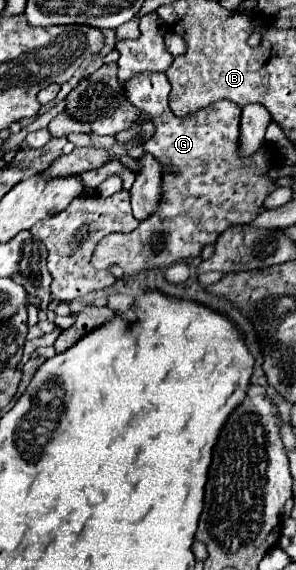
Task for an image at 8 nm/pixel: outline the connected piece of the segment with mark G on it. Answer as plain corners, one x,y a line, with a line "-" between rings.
147,74
147,76
135,76
135,80
131,80
131,84
127,84
127,98
145,114
149,114
153,118
153,124
157,126
157,132
153,138
147,140
147,144
143,144
143,148
153,154
163,166
167,166
169,174
163,176
163,200
159,204
157,214
153,214
151,218
143,220
139,224
139,228
131,234
119,234
119,236
105,236
93,252
91,264
95,268
109,268
111,264
117,264
125,270
125,276
137,276
143,274
147,270
159,270
159,268
167,268
179,260
185,258
195,258
201,256
203,246
207,244
215,244
215,240
219,238
219,234
223,230
227,230
231,224
247,224
251,222
259,208
263,206
263,200
277,188
275,182
271,178
265,176
265,172
273,166
277,166
273,160
265,158
265,152
269,150
267,146
263,146
257,156
251,158
241,158
237,154
239,148
239,116
241,110
235,108
235,104
227,102
227,100
219,100
215,104
209,104
201,110
197,110
195,114
187,116
187,118
177,118
175,114
171,114
169,106
167,106
167,96
169,96
169,80
165,74

